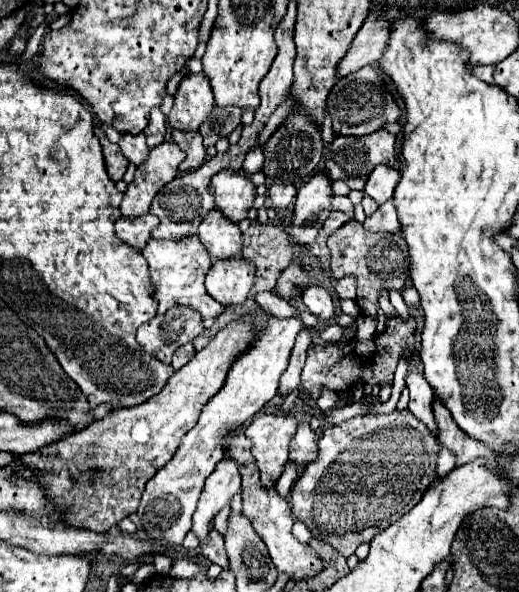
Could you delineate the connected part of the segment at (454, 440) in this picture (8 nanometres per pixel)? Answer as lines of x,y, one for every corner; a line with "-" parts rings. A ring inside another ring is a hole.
437,398
433,400
433,414
435,414
435,422
439,426
439,438
441,444
451,448
457,454
457,462
455,466
461,466
465,462
475,460
477,456
487,458
487,466
495,468
495,458
493,458
493,450
485,448
483,442
477,442
475,438
469,438
455,422
453,416
449,414
449,410
445,410
445,406
441,406
441,402
437,402

